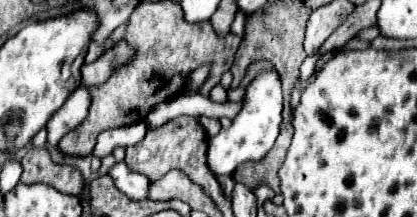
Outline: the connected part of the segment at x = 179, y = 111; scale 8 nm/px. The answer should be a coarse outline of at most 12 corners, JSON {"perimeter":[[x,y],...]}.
{"perimeter":[[177,95],[157,105],[147,127],[181,115],[233,119],[243,101],[215,103],[201,95]]}

